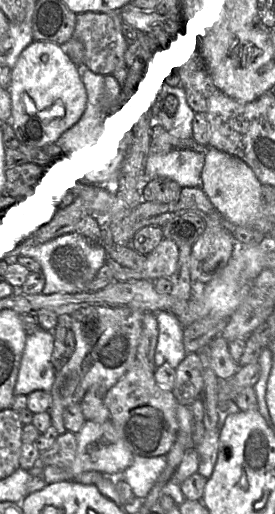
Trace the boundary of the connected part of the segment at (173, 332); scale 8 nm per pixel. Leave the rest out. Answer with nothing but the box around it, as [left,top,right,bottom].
[152,310,187,368]

